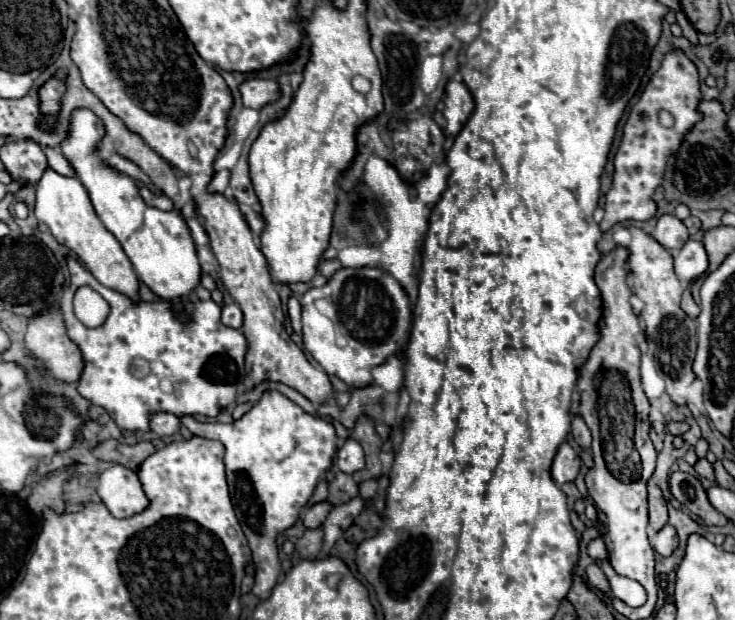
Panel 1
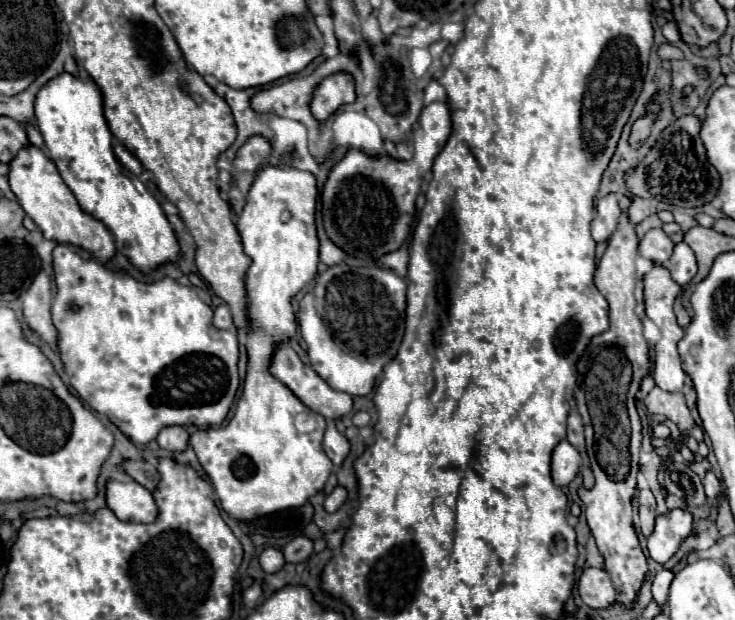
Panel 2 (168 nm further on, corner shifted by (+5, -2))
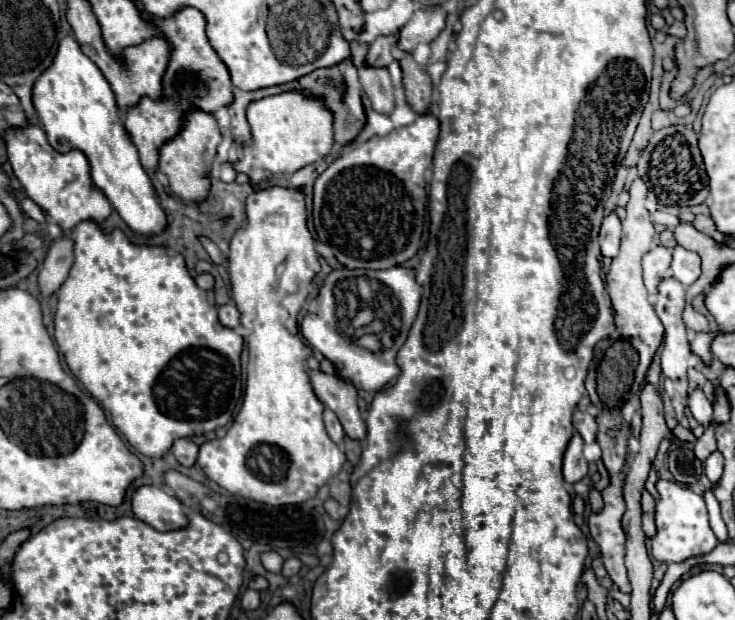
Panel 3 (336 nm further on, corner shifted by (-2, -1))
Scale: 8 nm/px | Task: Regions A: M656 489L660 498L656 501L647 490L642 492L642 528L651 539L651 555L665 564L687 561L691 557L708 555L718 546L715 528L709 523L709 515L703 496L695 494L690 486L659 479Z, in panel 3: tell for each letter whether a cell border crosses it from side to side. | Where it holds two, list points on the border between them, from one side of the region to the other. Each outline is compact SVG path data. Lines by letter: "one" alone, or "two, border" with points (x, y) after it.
A: two, border (656, 501), (654, 512), (655, 532), (651, 537)

